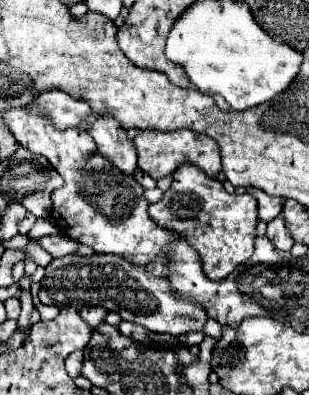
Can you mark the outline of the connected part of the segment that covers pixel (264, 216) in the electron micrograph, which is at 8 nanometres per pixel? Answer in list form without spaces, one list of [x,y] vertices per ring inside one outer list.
[[[253,186],[247,188],[247,192],[257,200],[259,204],[259,220],[261,222],[271,222],[273,218],[279,216],[281,206],[283,206],[283,198],[271,198],[269,194],[263,194],[263,190],[255,190]]]

